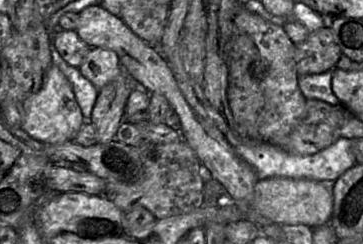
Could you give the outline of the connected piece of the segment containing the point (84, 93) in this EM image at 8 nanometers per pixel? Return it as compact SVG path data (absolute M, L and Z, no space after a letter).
M53 43L50 46L52 64L57 66L70 82L75 98L81 108L82 115L90 118L95 105L98 89L78 68L68 64L56 51Z

